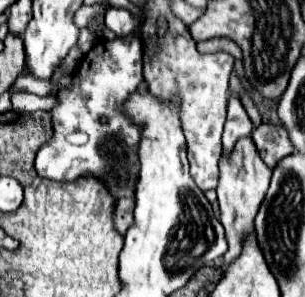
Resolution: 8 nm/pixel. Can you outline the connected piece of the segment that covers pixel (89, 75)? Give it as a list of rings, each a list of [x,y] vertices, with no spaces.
[[[135,35],[117,37],[115,41],[97,41],[97,45],[83,57],[75,71],[75,81],[57,93],[57,105],[51,109],[53,137],[47,141],[35,157],[35,171],[39,177],[53,181],[77,181],[83,177],[99,179],[107,191],[115,197],[133,197],[139,177],[139,139],[141,127],[125,113],[123,105],[131,93],[139,89],[143,81],[143,49],[141,39]]]

